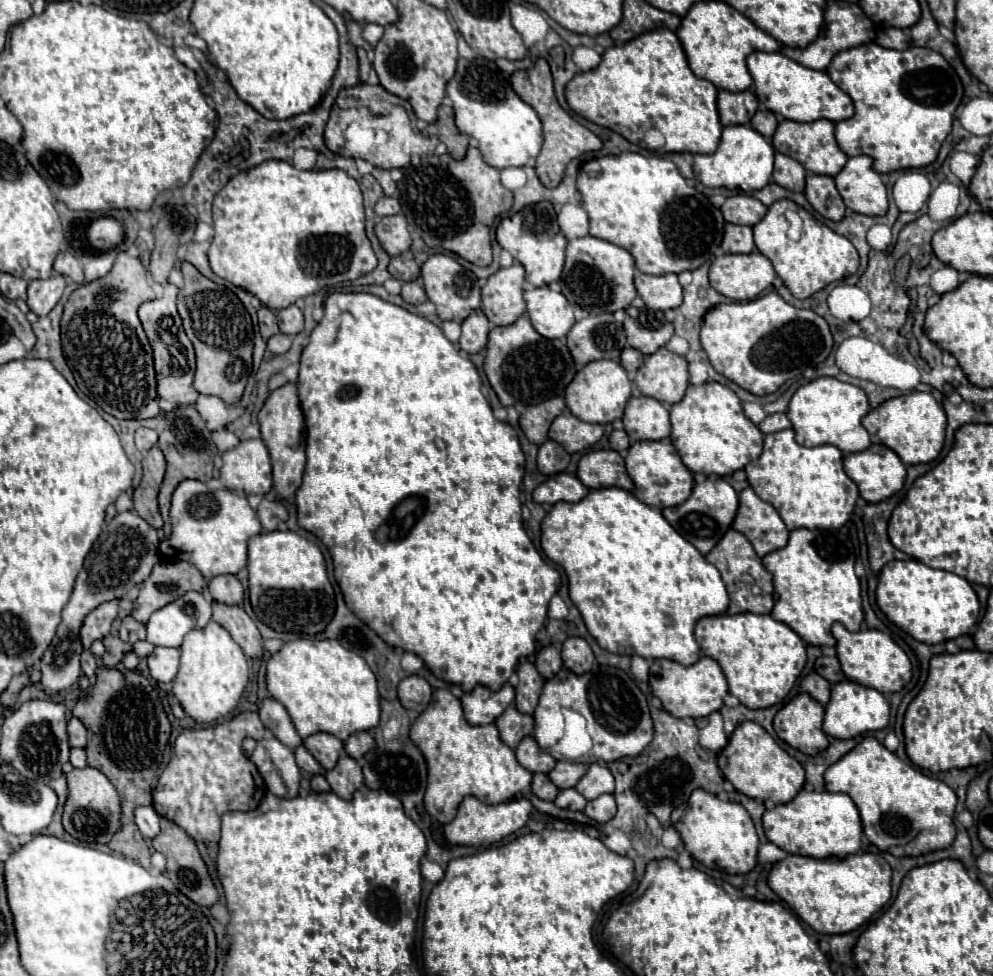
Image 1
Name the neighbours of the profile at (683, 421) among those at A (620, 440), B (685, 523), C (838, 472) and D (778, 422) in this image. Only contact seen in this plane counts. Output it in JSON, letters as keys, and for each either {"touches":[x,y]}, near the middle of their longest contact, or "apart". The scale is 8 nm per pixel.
{"A":"apart","B":{"touches":[715,476]},"C":{"touches":[759,455]},"D":{"touches":[760,429]}}

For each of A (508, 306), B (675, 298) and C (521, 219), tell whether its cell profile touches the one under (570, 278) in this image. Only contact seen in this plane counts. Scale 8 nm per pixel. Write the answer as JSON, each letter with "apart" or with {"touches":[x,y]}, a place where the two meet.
{"A":"apart","B":{"touches":[634,284]},"C":{"touches":[564,263]}}

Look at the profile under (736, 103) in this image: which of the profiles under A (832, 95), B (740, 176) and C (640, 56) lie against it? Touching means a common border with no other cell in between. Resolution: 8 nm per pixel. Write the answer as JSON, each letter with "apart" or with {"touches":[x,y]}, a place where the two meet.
{"A":{"touches":[756,96]},"B":{"touches":[736,124]},"C":{"touches":[718,109]}}

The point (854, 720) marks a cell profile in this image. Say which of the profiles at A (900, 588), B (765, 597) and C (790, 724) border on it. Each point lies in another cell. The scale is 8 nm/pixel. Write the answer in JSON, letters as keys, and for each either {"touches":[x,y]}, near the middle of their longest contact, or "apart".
{"A":"apart","B":"apart","C":{"touches":[822,724]}}

